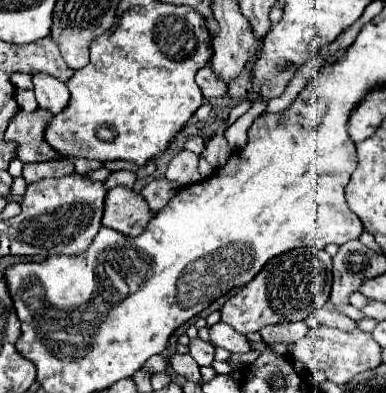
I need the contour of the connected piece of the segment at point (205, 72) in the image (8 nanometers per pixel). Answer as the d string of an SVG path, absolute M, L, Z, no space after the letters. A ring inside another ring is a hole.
M208 66L208 68L202 68L202 70L198 72L196 82L198 82L204 98L222 98L222 96L228 94L226 82L222 82L222 78L216 76L210 66Z

